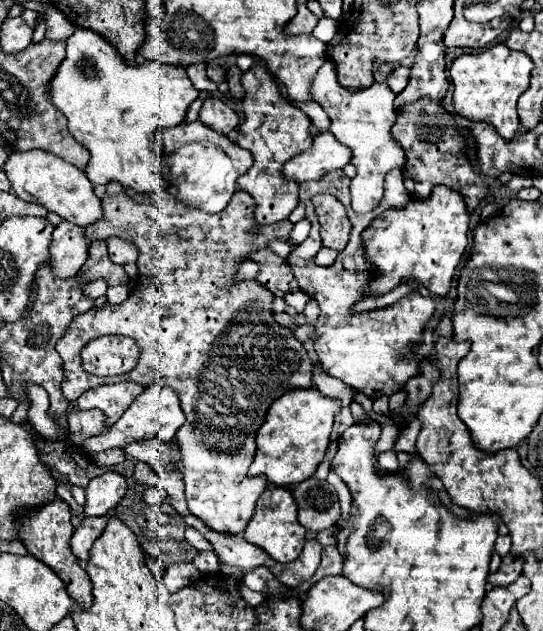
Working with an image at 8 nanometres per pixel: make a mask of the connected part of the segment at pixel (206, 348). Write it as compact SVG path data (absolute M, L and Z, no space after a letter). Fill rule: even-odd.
M116 181L108 183L106 185L106 197L102 199L102 219L92 223L88 229L86 229L86 237L90 241L94 239L108 239L110 235L118 235L122 239L130 239L132 243L136 243L136 247L140 249L140 257L138 257L138 285L134 287L134 291L130 293L130 297L120 303L120 305L110 305L106 303L102 309L98 311L88 311L84 315L78 315L74 321L72 321L72 327L66 331L66 335L56 343L56 351L62 355L64 359L64 383L62 383L62 393L68 401L76 401L84 391L96 387L96 385L106 385L106 383L118 383L118 381L136 381L140 385L152 385L152 383L162 383L166 387L172 387L180 401L182 401L182 411L186 415L186 423L178 429L178 435L176 435L176 441L180 445L180 455L182 455L182 465L184 465L184 483L186 483L186 501L188 501L188 509L192 515L200 517L204 523L208 523L208 527L216 529L216 531L224 531L224 533L240 533L246 529L246 523L250 521L252 513L254 513L254 507L256 507L256 501L258 497L262 495L262 491L268 487L268 479L266 475L256 475L256 477L250 477L248 475L248 467L254 459L254 453L256 453L256 433L260 429L260 425L264 423L264 417L266 417L266 411L268 407L278 399L282 397L284 393L292 391L292 389L298 389L298 387L312 387L312 361L304 349L304 345L294 337L292 329L288 327L282 327L278 325L272 317L274 317L274 293L270 293L260 281L256 279L250 279L250 281L232 281L232 275L238 273L240 265L244 261L250 259L252 251L258 251L258 249L266 249L270 245L270 241L274 239L280 239L280 241L286 241L290 239L290 231L292 231L292 223L286 219L286 221L280 221L280 223L272 223L272 225L258 225L256 219L254 219L254 209L256 209L256 201L252 199L250 193L246 191L236 191L234 197L230 199L228 207L222 209L220 213L216 215L208 215L204 211L192 211L188 207L184 207L180 201L176 201L168 191L162 191L162 193L152 193L152 195L134 195L134 197L128 197L124 193L124 187ZM94 335L130 335L138 341L138 347L140 347L140 359L138 359L138 365L136 369L132 369L130 373L124 373L120 377L96 377L96 375L90 375L82 369L81 350L88 343L88 339L92 339Z

